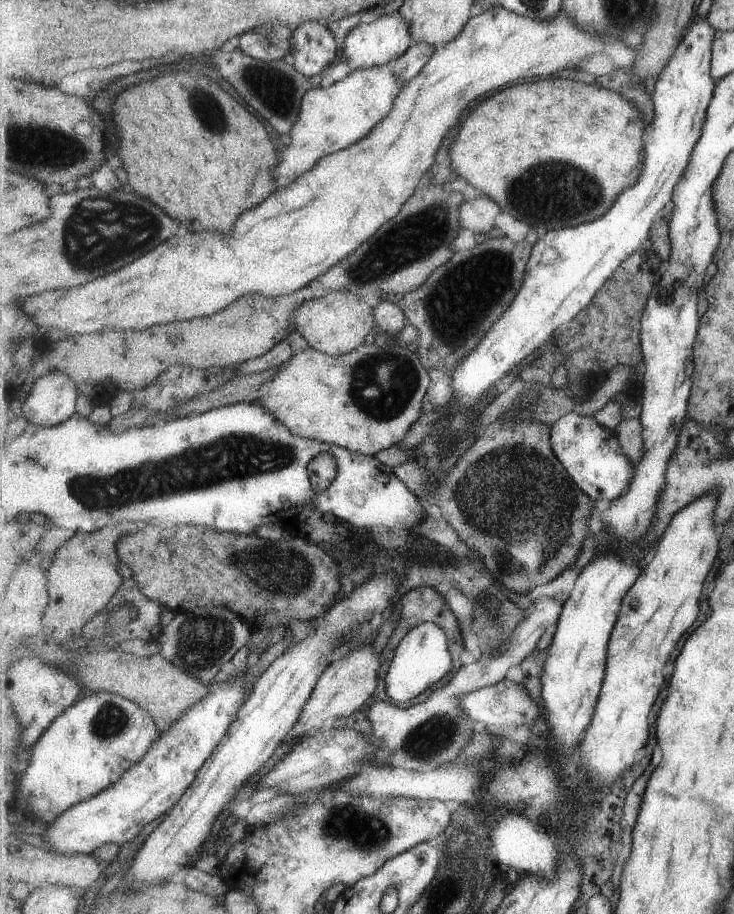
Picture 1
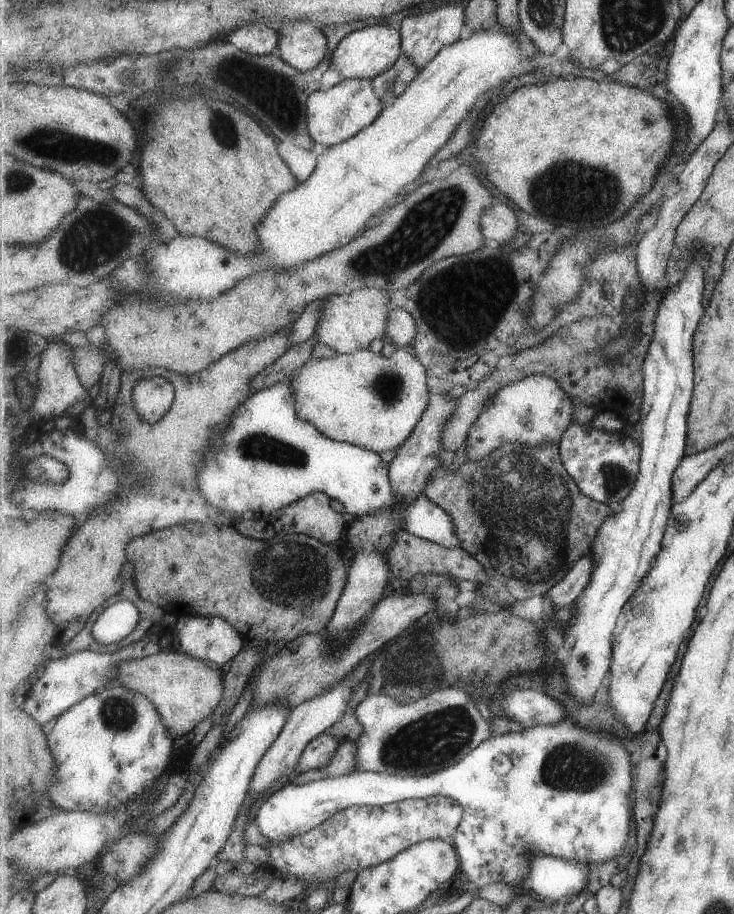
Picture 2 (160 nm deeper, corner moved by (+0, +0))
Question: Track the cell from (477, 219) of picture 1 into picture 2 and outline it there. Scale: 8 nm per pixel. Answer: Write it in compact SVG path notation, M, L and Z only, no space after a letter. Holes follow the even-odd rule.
M495 202L482 217L482 229L486 238L496 240L504 247L515 238L519 226L515 210L501 202Z

